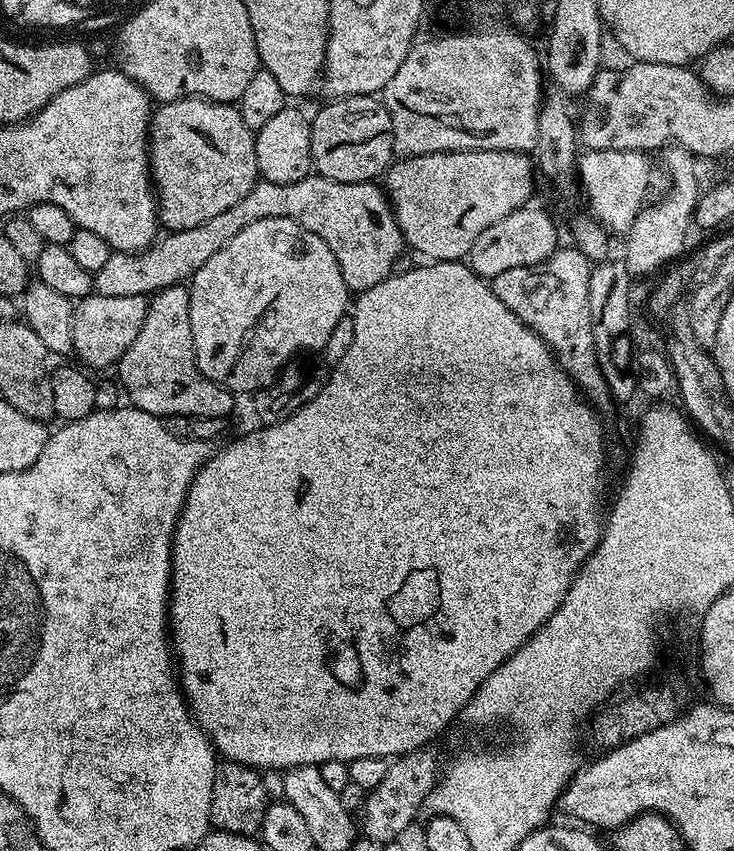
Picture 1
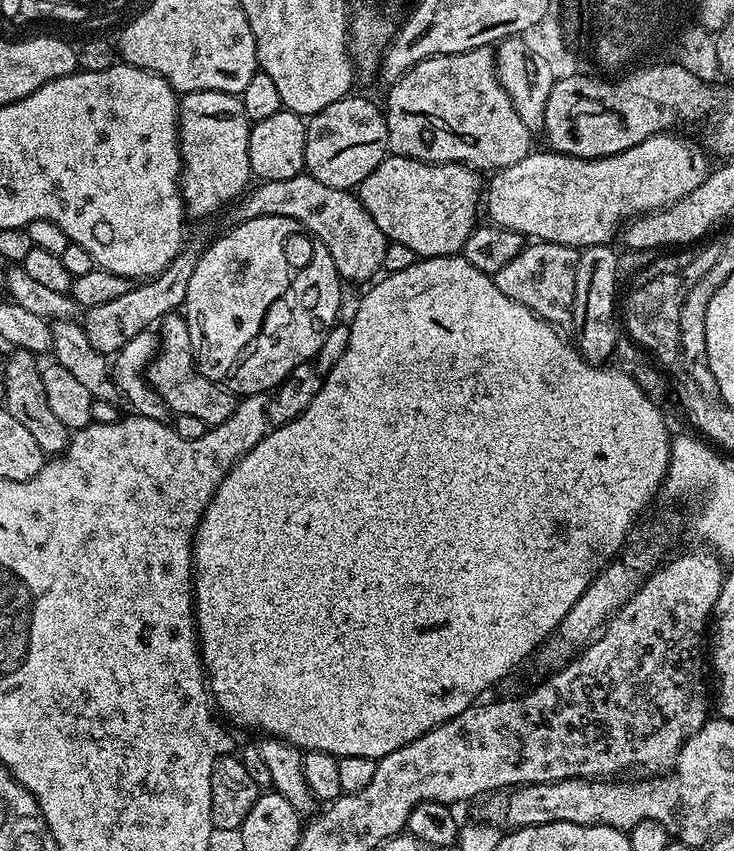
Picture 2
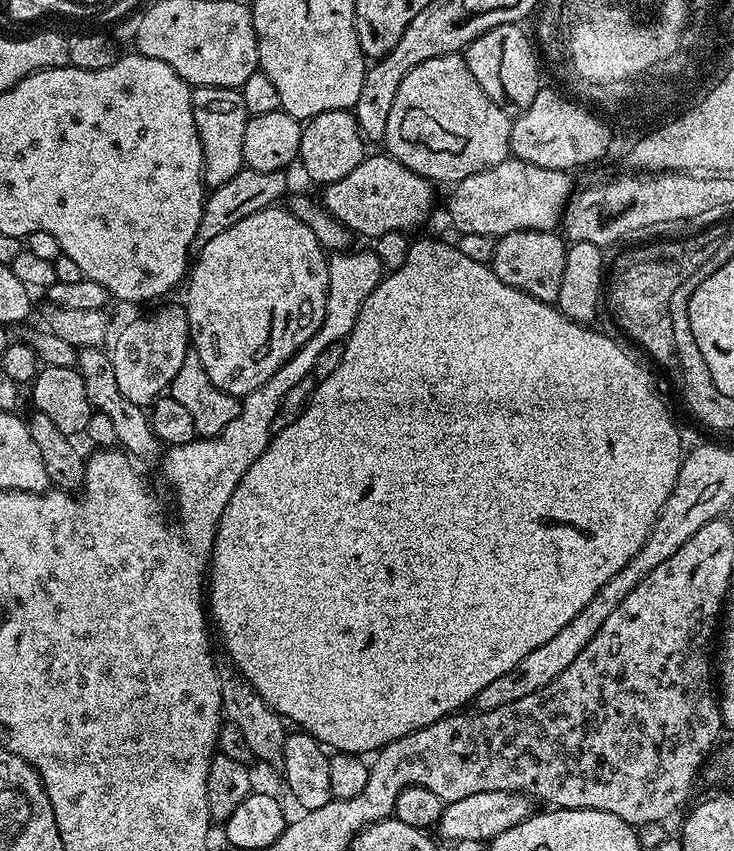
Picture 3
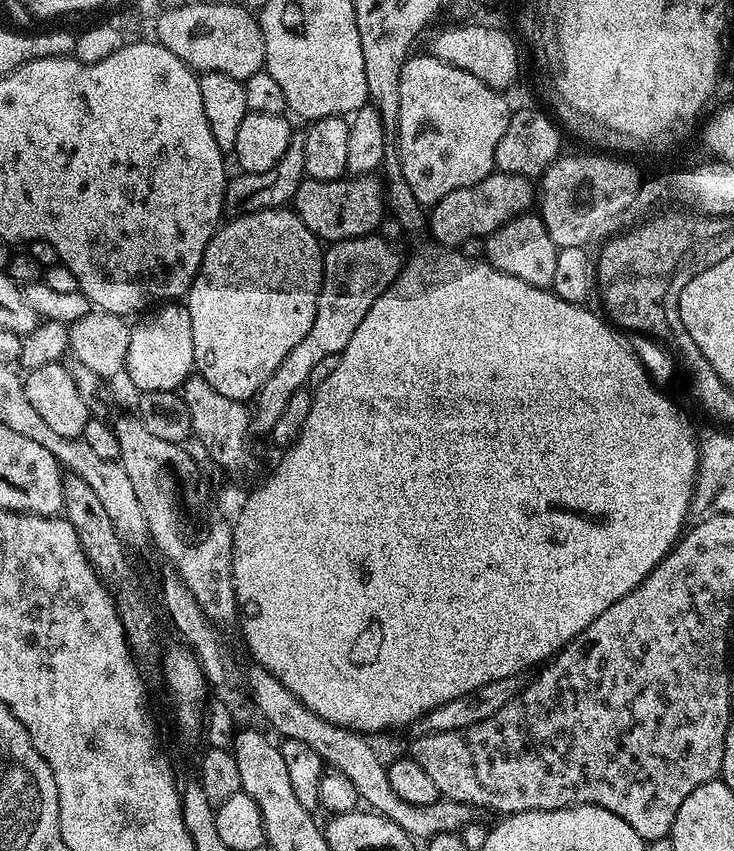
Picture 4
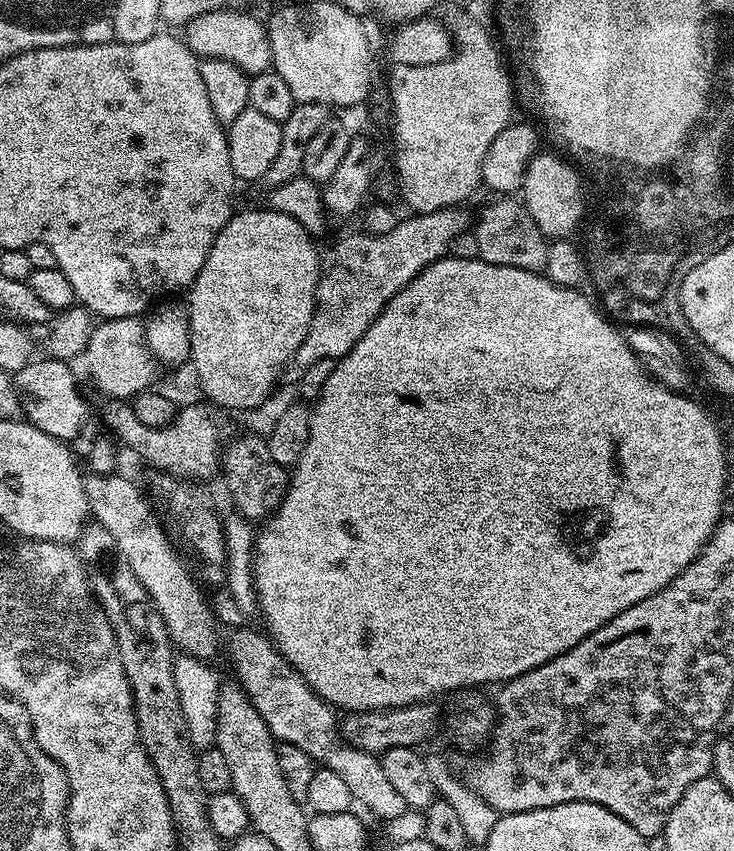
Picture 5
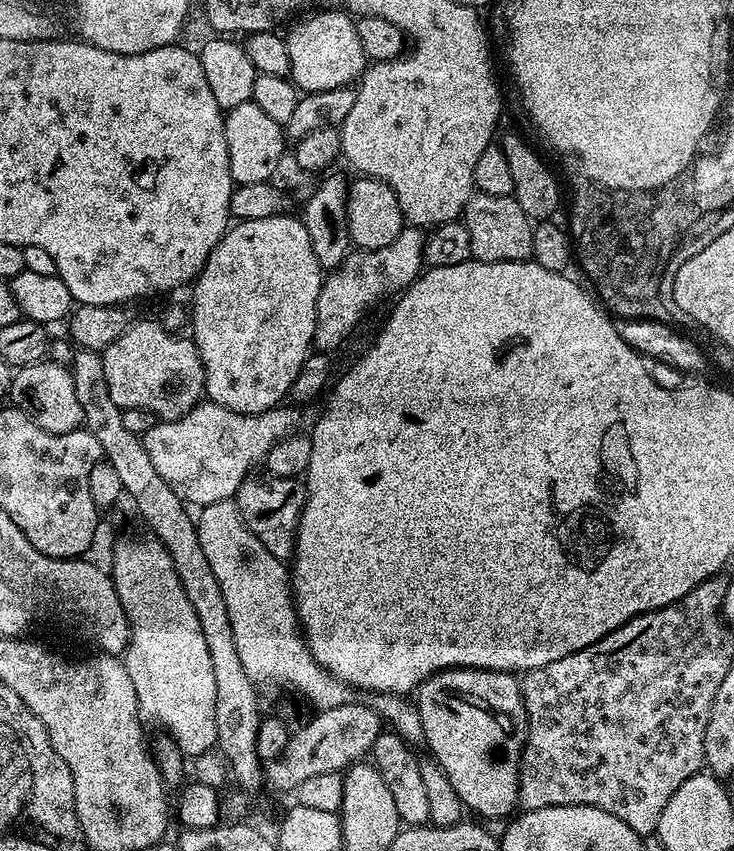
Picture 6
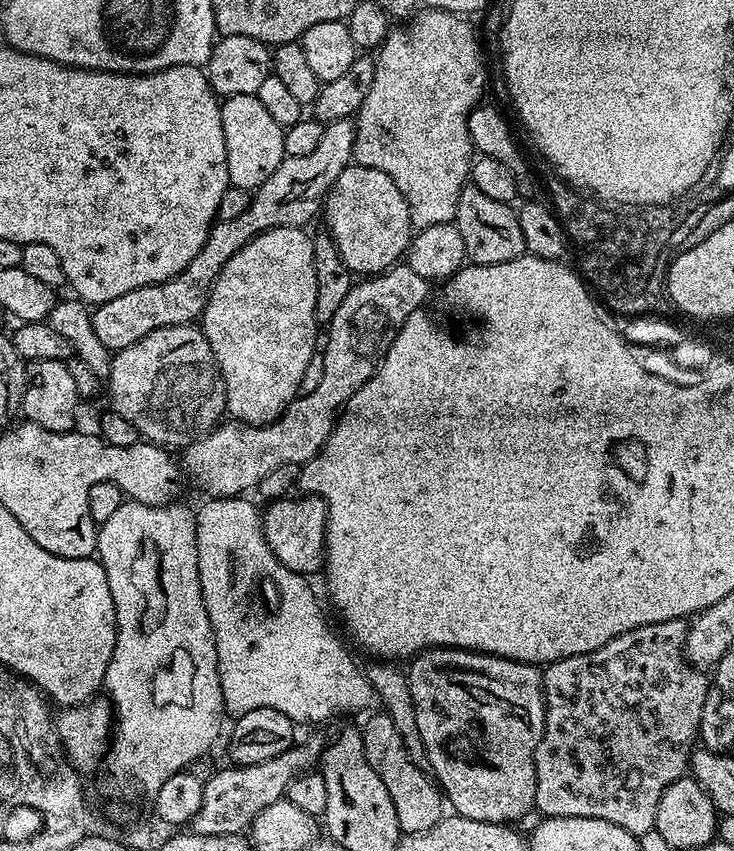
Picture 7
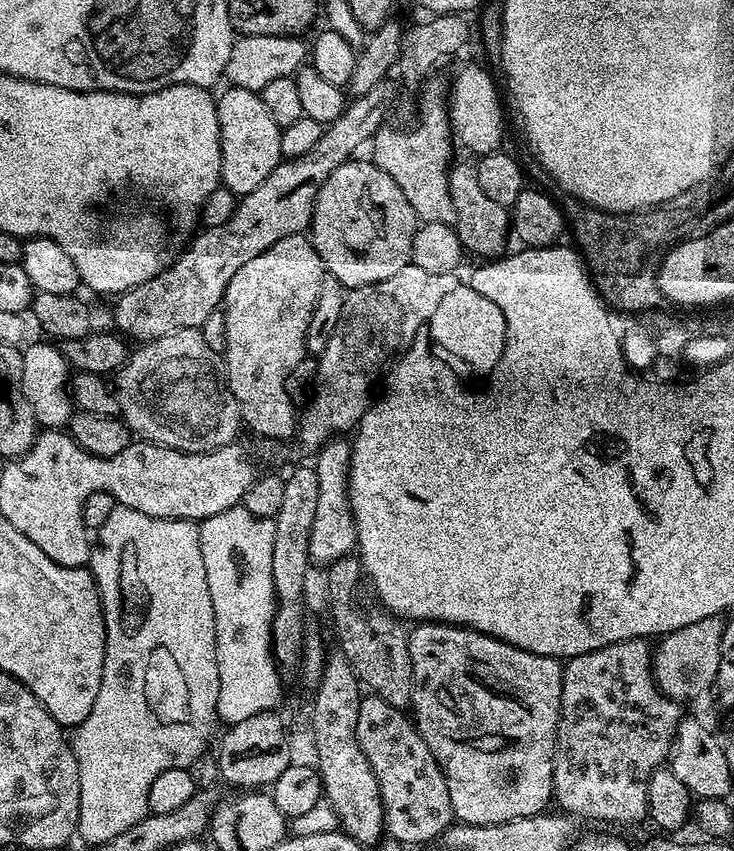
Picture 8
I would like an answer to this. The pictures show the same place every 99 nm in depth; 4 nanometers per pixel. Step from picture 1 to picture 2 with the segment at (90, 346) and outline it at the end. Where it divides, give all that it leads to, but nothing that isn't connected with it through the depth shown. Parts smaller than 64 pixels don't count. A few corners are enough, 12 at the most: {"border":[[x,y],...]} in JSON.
{"border":[[189,235],[159,276],[83,313],[90,346],[117,354],[184,303],[206,240]]}

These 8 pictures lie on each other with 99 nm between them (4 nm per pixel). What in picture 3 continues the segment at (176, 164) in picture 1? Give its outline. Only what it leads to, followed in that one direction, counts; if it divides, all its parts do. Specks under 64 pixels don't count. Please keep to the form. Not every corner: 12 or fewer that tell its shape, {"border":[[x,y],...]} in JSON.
{"border":[[193,87],[204,182],[245,167],[250,119],[234,88]]}

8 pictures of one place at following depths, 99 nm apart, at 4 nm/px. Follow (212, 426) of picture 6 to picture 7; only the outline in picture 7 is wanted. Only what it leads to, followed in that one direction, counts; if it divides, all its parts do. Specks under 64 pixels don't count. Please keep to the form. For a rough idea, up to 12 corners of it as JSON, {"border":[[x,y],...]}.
{"border":[[401,262],[353,283],[322,378],[269,424],[217,423],[178,456],[208,498],[303,466],[421,309]]}

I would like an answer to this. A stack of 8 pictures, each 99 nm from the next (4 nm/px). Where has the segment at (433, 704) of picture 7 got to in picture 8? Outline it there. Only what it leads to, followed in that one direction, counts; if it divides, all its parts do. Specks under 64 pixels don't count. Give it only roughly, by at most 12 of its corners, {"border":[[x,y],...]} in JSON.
{"border":[[459,624],[409,631],[411,715],[452,815],[553,803],[564,669]]}

